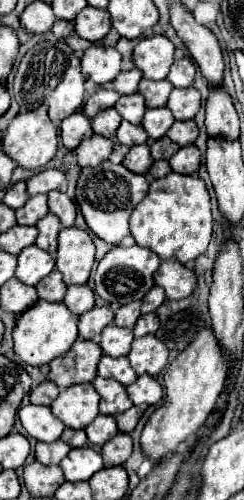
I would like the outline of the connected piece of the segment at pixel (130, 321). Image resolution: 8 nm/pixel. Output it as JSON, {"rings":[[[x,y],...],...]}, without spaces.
{"rings":[[[131,302],[131,304],[125,304],[117,310],[115,314],[115,324],[117,326],[127,326],[127,328],[133,328],[137,318],[141,316],[141,302]]]}

